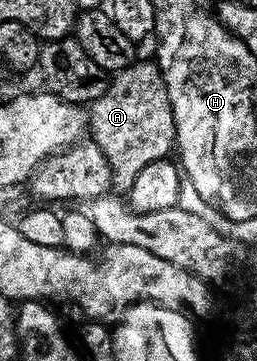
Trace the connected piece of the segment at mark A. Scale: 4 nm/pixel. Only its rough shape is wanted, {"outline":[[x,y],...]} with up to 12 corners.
{"outline":[[139,59],[90,104],[88,132],[128,193],[174,150],[161,69]]}

